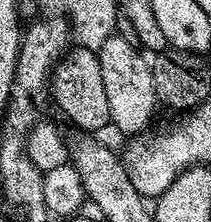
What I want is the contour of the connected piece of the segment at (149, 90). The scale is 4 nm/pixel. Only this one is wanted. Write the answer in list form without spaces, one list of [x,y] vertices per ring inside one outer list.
[[[116,33],[105,41],[97,52],[99,69],[103,69],[103,86],[107,93],[107,109],[110,124],[118,127],[128,137],[137,137],[153,119],[153,110],[159,104],[155,97],[155,81],[150,60],[142,54],[139,47],[123,41]]]

